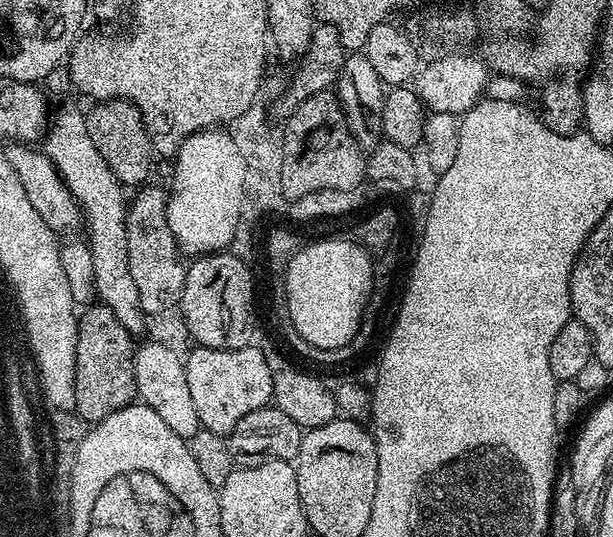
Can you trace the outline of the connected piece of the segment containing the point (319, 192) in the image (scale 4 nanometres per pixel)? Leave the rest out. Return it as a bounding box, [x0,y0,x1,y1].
[227,21,366,258]

